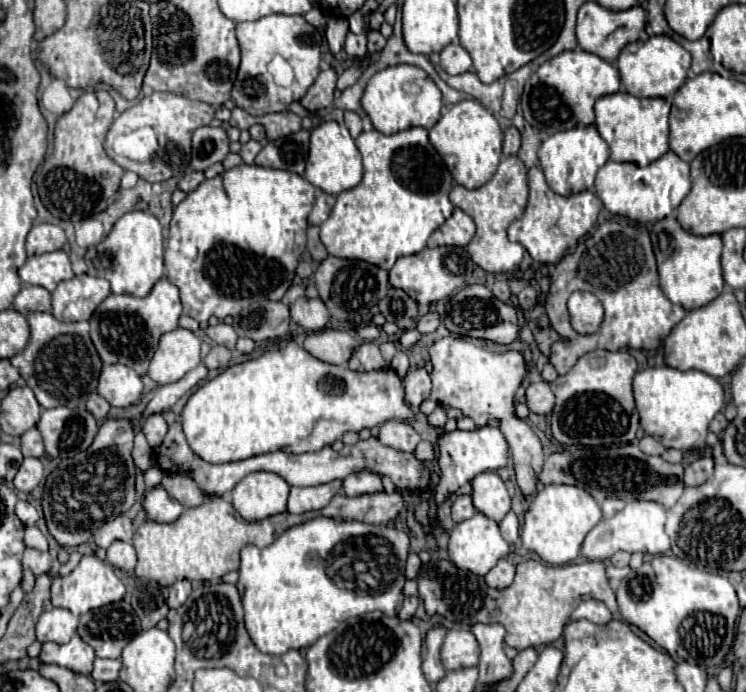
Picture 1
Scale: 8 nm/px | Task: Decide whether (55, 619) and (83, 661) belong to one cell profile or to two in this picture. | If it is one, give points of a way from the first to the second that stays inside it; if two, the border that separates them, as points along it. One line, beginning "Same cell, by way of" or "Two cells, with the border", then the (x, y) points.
Two cells, with the border (42, 643), (58, 642), (59, 644), (66, 644), (77, 633)

